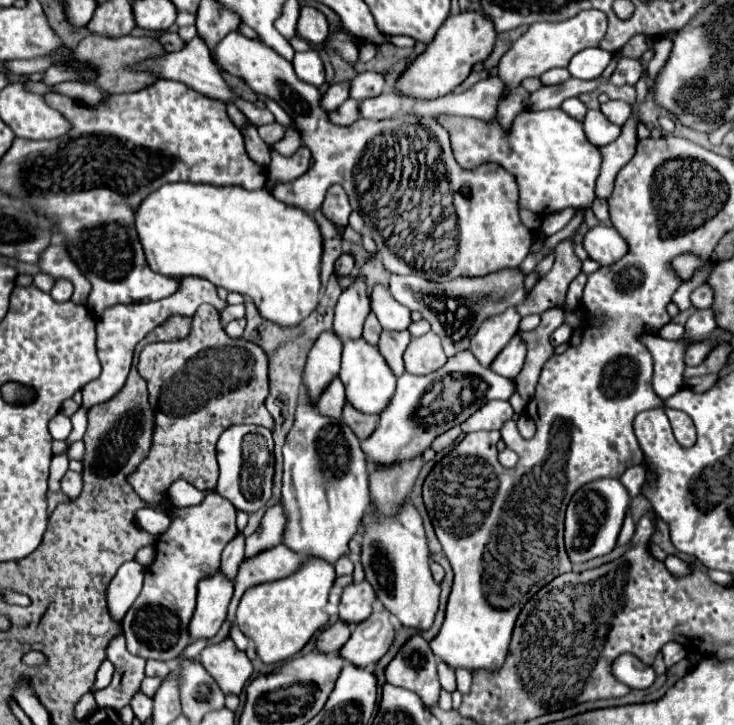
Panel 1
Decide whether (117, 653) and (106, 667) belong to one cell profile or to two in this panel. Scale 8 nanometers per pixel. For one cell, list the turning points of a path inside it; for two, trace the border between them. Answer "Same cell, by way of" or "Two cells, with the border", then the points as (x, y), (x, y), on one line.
Two cells, with the border (94, 693), (97, 693), (99, 690), (105, 689), (111, 683), (111, 680), (113, 680), (115, 666), (113, 666), (113, 663), (109, 659), (107, 659)

